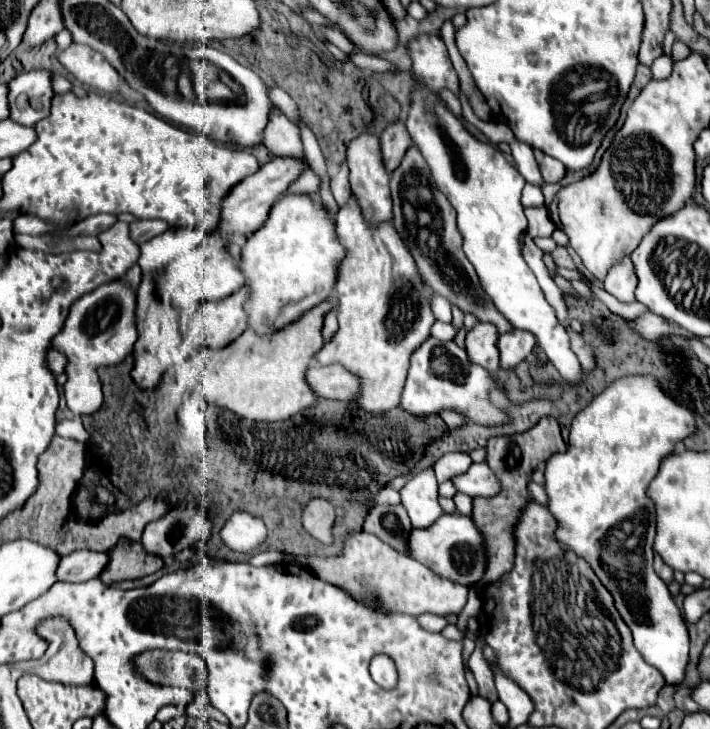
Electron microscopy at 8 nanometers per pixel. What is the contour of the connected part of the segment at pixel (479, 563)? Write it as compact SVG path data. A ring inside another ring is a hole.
M442 514L430 528L412 528L406 542L406 550L410 558L418 560L432 572L466 586L478 582L486 568L482 536L476 530L472 518L462 514Z

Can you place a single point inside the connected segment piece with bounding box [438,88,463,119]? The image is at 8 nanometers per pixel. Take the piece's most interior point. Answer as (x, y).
(450, 98)

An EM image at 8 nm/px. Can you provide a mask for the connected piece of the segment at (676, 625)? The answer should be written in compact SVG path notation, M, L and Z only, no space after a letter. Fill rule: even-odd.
M626 376L610 384L602 394L598 394L584 410L576 414L570 426L570 440L566 452L556 452L546 460L546 484L548 510L556 518L556 538L570 550L578 552L606 590L612 594L614 604L628 624L634 636L634 646L648 664L654 664L666 678L666 684L676 684L684 676L688 662L688 628L686 622L668 590L664 580L654 572L652 542L656 528L654 504L646 496L648 484L658 474L660 460L668 456L674 442L684 440L694 432L692 414L668 398L656 384L652 376Z

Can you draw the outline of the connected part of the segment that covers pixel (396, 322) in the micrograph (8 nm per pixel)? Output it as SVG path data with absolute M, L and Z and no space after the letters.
M354 198L344 208L340 208L336 216L336 236L338 242L346 248L346 256L336 264L336 284L334 284L334 290L338 294L340 328L332 336L332 340L322 346L318 356L314 356L314 362L320 366L340 364L350 374L358 376L360 392L356 398L352 398L352 404L356 404L366 414L382 416L398 404L398 398L402 398L402 384L406 382L412 350L416 350L430 336L434 314L430 310L428 298L432 296L432 290L428 290L422 284L414 266L414 258L400 240L398 232L390 224L380 224L378 228L370 228L368 224L364 224L362 212Z

